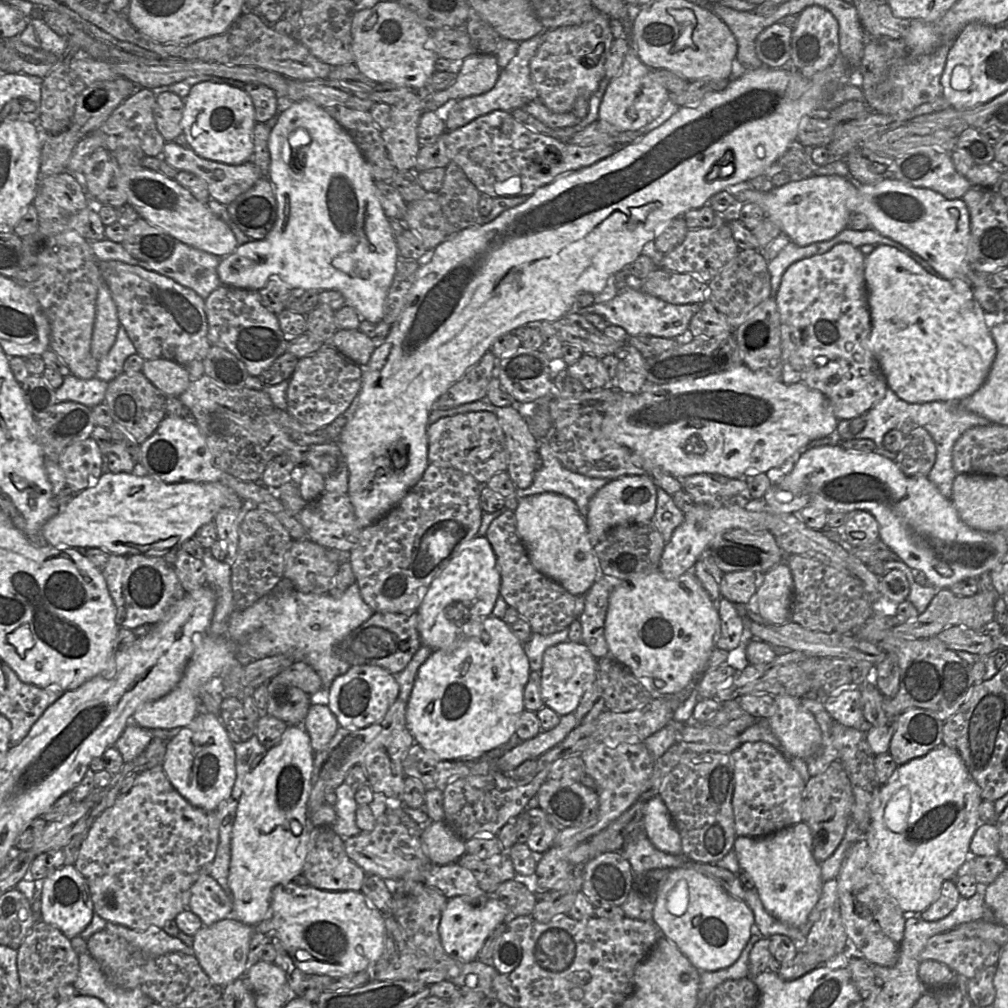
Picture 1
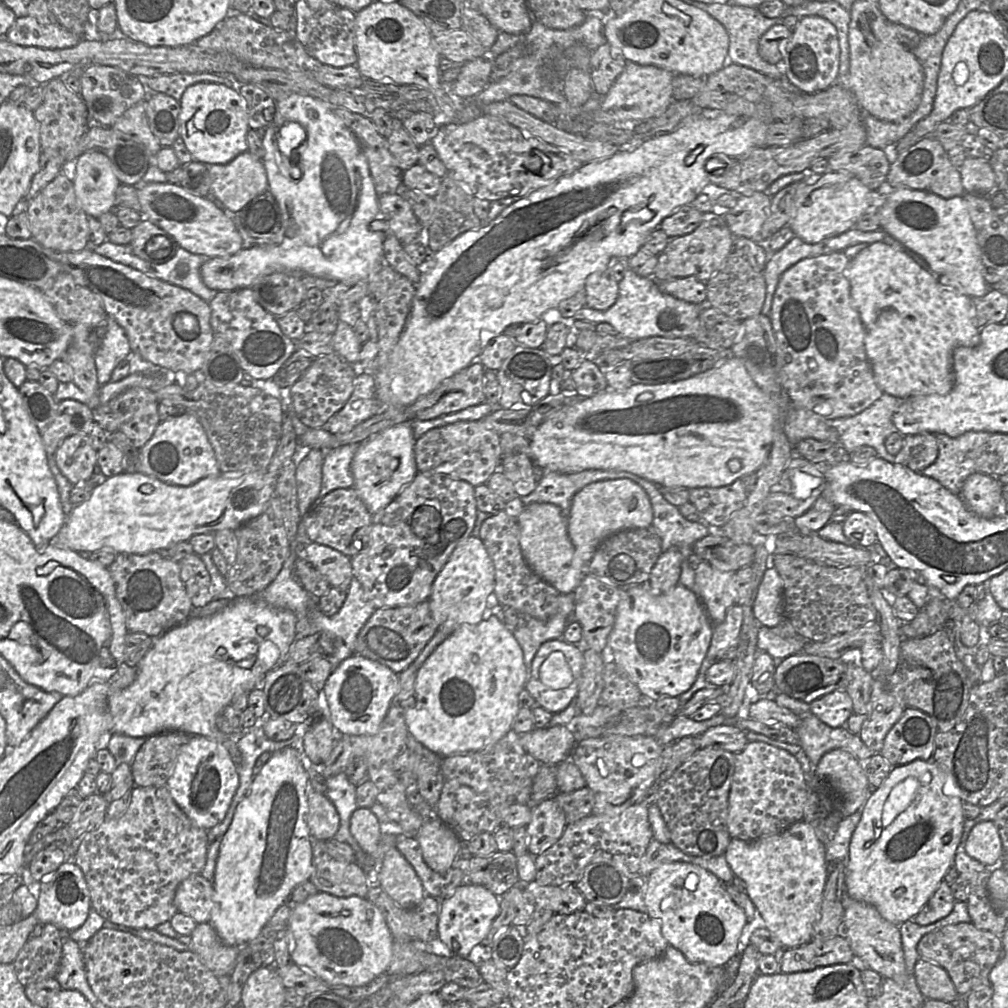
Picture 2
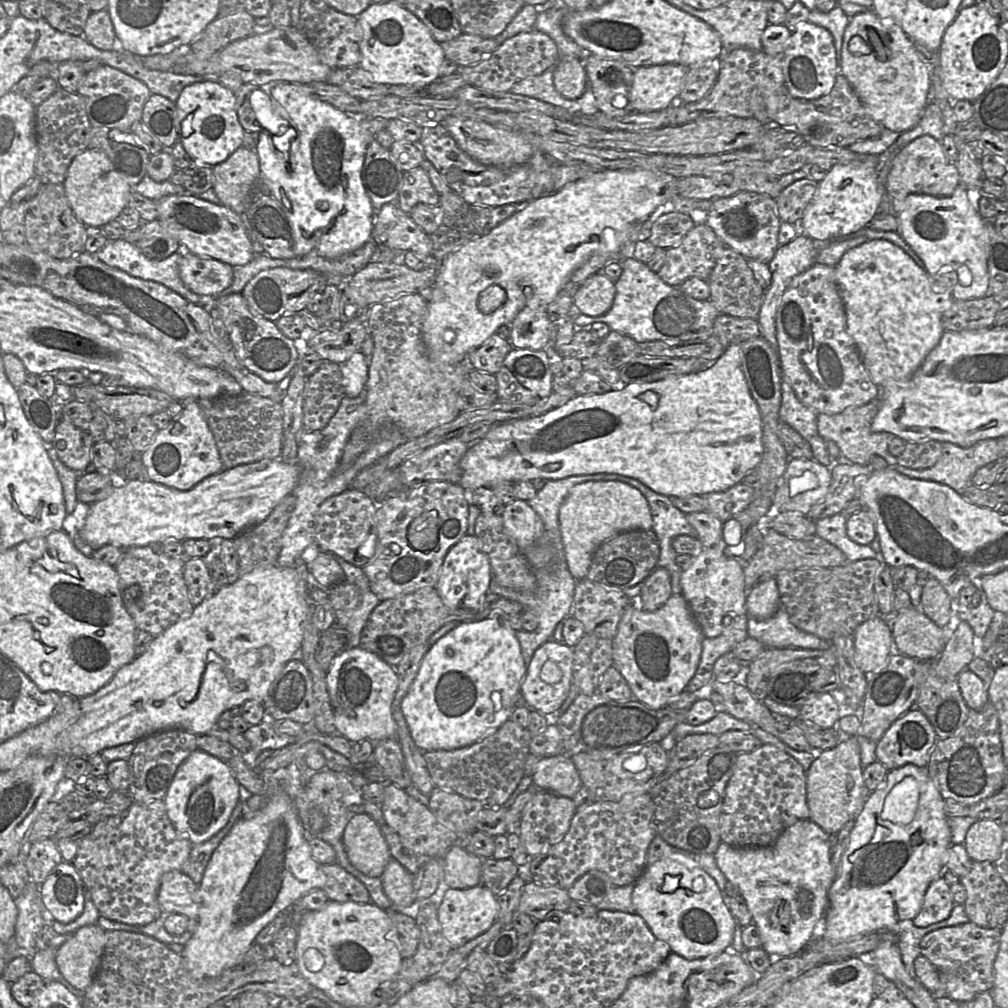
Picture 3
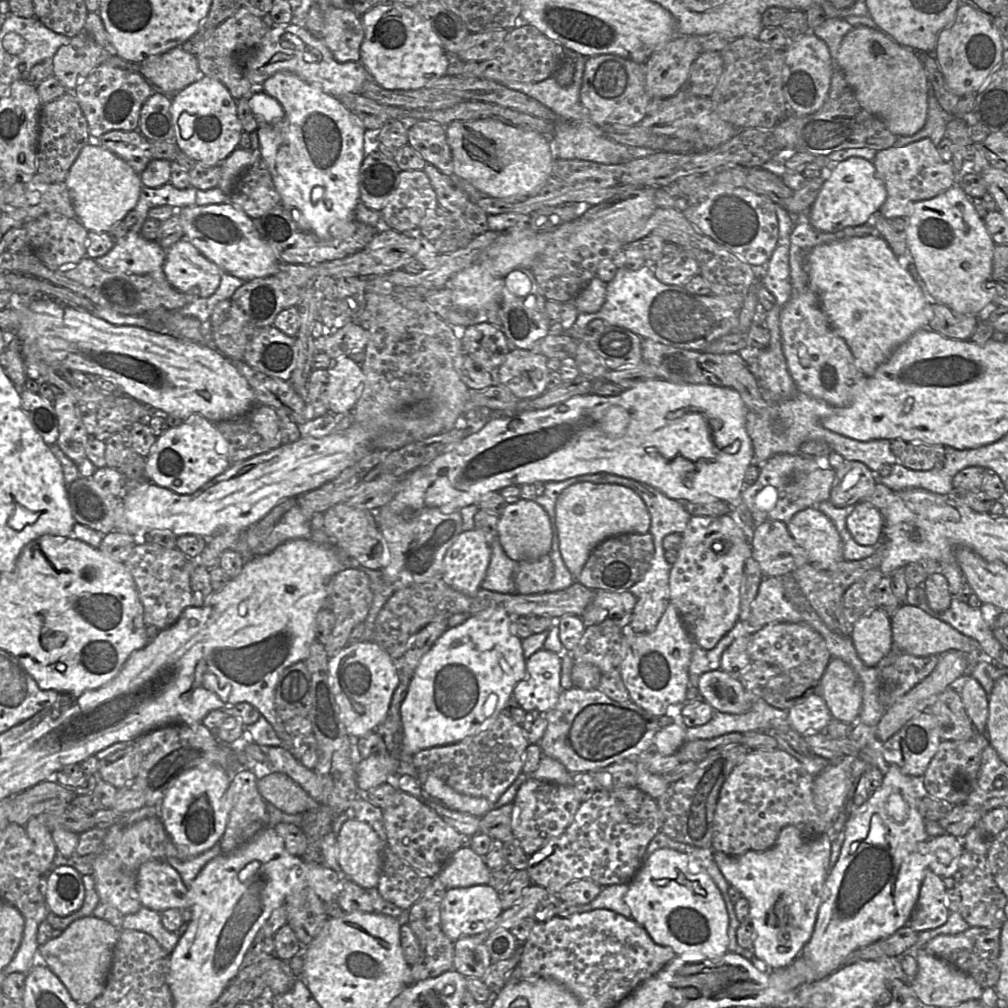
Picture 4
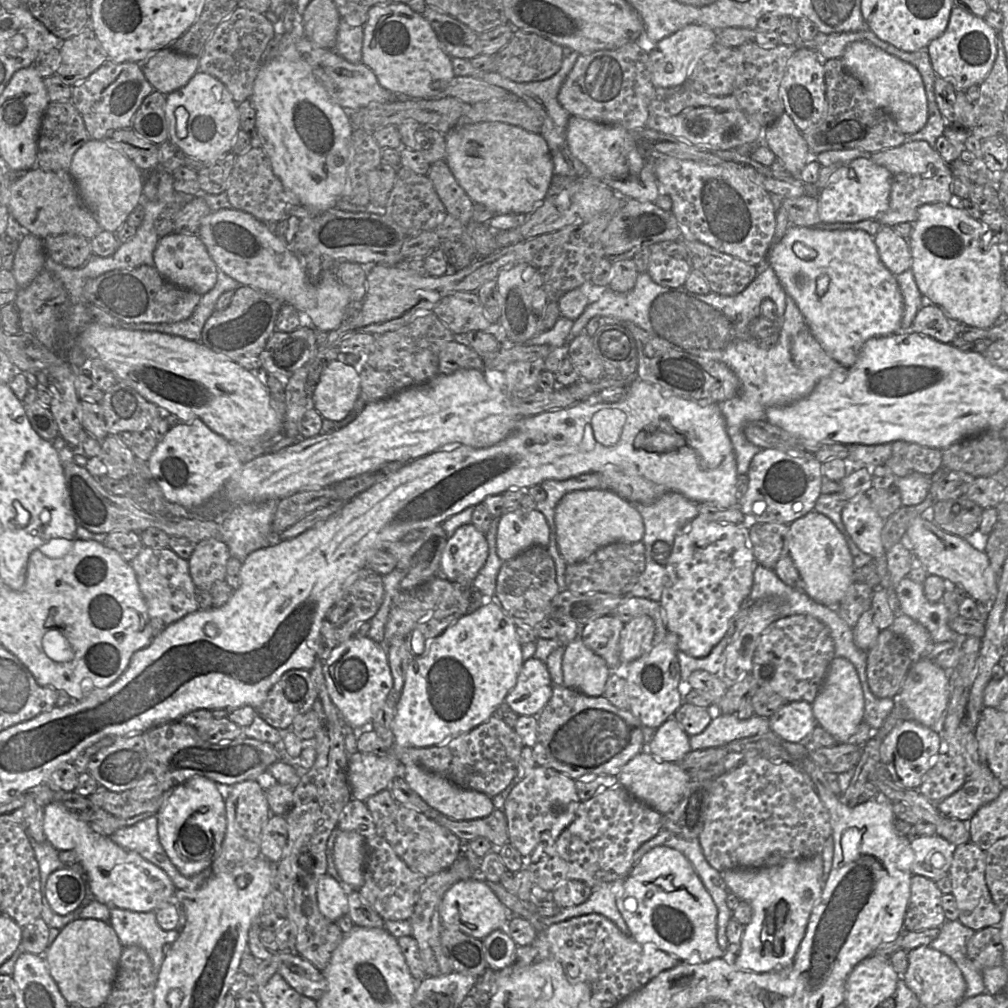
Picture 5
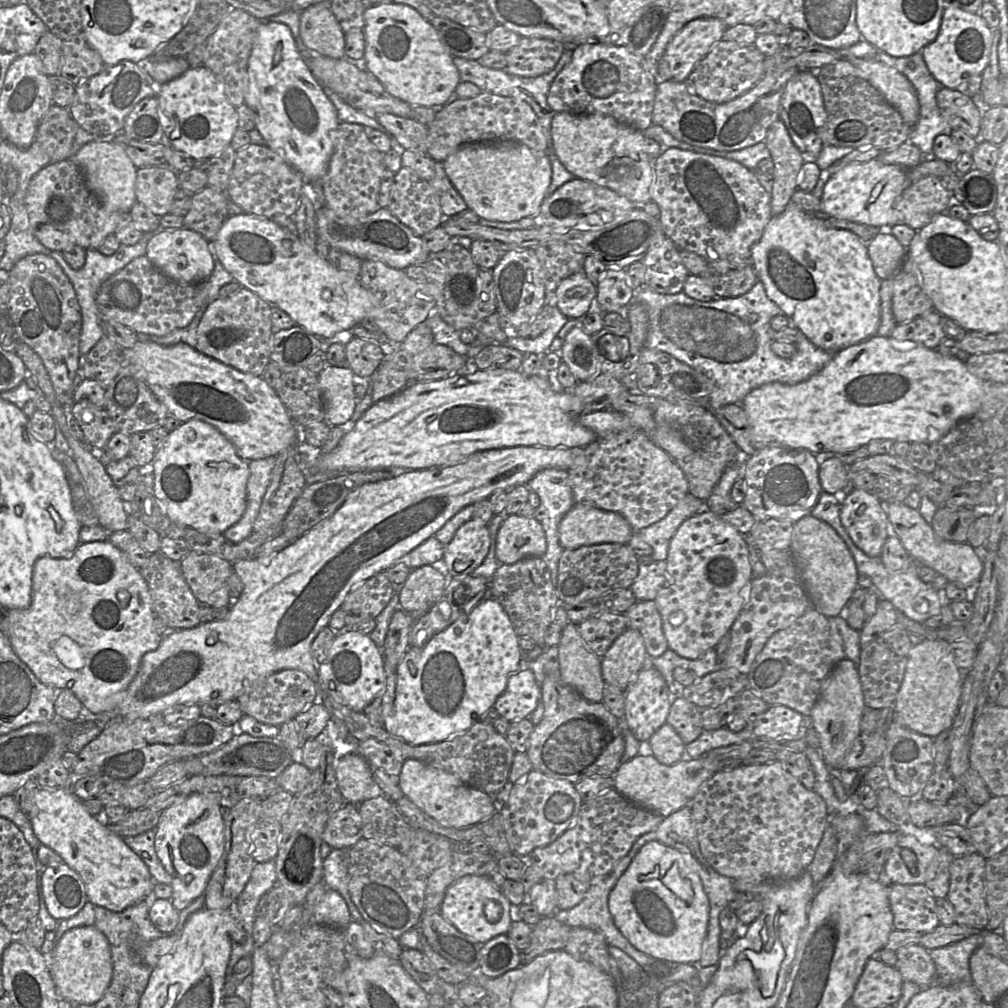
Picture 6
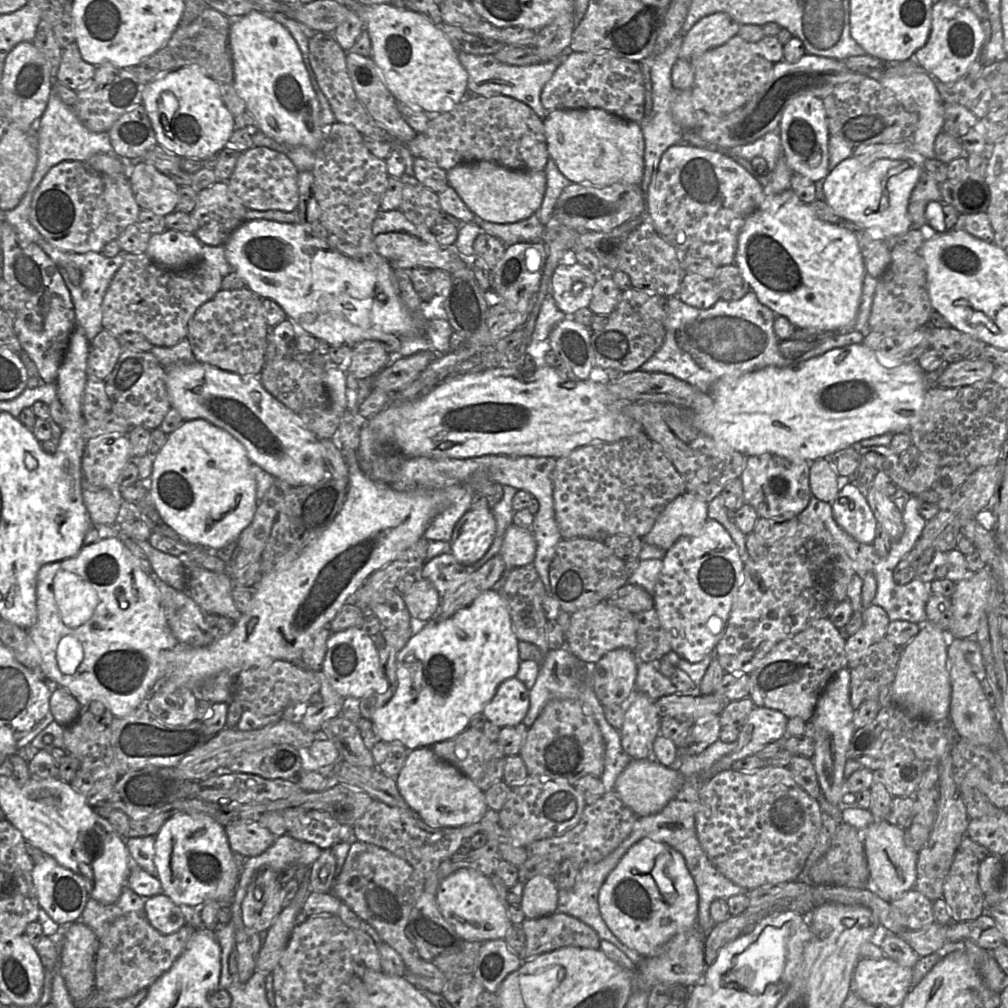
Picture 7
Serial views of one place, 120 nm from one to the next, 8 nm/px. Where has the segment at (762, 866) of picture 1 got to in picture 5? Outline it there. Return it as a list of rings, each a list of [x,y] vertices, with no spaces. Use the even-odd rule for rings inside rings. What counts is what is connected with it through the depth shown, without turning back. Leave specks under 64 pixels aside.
[[[821,854],[759,868],[729,869],[721,873],[728,891],[748,902],[752,908],[752,919],[745,926],[733,963],[755,973],[788,967],[795,958],[812,909],[822,893]]]

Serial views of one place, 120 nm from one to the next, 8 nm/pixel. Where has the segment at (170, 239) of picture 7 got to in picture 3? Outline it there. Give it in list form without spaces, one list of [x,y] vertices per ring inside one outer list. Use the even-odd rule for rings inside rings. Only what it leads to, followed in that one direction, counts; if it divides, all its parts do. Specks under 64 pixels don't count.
[[[181,252],[179,275],[185,286],[198,295],[217,296],[228,288],[234,278],[234,267],[219,260]]]

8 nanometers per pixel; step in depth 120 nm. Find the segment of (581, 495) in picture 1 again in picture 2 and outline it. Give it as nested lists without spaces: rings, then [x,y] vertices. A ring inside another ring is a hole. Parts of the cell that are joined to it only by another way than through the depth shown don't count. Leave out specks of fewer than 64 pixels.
[[[584,470],[576,473],[544,471],[535,490],[520,499],[524,505],[531,503],[554,504],[561,509],[562,515],[568,521],[572,499],[578,491],[597,481],[621,479],[618,477],[618,473],[621,471]]]

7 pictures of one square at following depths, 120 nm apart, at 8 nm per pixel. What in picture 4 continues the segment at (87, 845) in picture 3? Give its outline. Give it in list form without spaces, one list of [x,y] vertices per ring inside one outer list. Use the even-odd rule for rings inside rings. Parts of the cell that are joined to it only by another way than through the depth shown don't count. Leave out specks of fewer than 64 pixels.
[[[159,817],[145,818],[125,827],[119,841],[112,848],[97,853],[93,862],[91,876],[100,902],[114,906],[123,916],[140,910],[142,904],[136,890],[138,868],[149,860],[164,860],[168,843],[173,842]]]

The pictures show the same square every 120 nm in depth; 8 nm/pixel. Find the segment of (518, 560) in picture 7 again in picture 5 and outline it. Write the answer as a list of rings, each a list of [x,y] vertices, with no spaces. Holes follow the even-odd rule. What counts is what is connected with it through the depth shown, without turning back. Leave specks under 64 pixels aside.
[[[519,507],[501,515],[497,553],[503,561],[513,559],[532,546],[547,548],[549,541],[550,528],[545,516],[538,510]]]

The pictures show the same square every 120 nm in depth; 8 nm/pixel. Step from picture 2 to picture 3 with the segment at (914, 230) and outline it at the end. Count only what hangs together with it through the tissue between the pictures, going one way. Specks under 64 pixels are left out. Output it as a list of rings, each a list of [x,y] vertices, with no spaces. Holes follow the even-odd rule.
[[[960,183],[949,197],[927,194],[910,194],[903,203],[903,210],[894,213],[898,218],[897,232],[923,261],[930,278],[937,282],[939,275],[949,274],[949,267],[956,273],[957,281],[952,291],[954,300],[983,298],[989,292],[988,230],[987,221],[978,213],[977,201],[981,198],[978,188],[967,188]]]

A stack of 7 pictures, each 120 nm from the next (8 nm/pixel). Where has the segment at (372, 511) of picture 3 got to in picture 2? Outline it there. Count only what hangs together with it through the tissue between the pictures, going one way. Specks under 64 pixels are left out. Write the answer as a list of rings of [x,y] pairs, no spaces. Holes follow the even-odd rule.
[[[354,487],[338,488],[315,503],[302,517],[301,527],[311,541],[353,557],[362,549],[362,536],[370,534],[372,518],[373,514],[369,512]]]

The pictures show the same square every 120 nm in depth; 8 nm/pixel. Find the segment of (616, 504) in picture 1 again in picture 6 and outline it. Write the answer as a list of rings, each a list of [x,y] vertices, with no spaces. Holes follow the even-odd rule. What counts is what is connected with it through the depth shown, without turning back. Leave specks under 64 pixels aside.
[[[574,503],[559,524],[559,542],[563,549],[603,543],[628,544],[634,532],[617,512]]]

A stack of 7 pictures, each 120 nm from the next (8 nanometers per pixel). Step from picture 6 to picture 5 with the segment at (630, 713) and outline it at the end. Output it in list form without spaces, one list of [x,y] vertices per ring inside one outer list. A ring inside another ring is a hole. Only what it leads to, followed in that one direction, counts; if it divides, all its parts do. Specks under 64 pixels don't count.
[[[668,633],[665,638],[651,649],[625,665],[622,676],[626,680],[629,711],[640,721],[642,726],[657,729],[667,719],[673,717],[684,702],[679,691],[681,680],[680,665],[677,658],[677,637]]]

